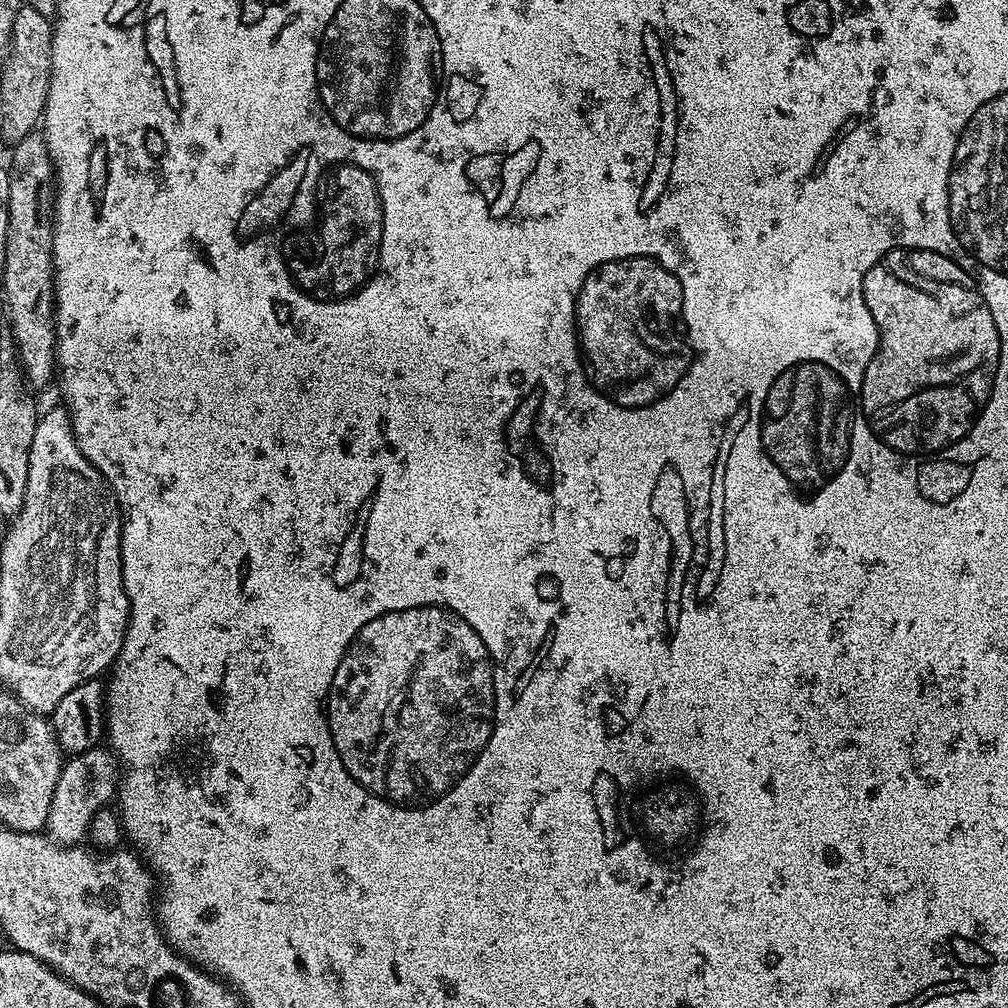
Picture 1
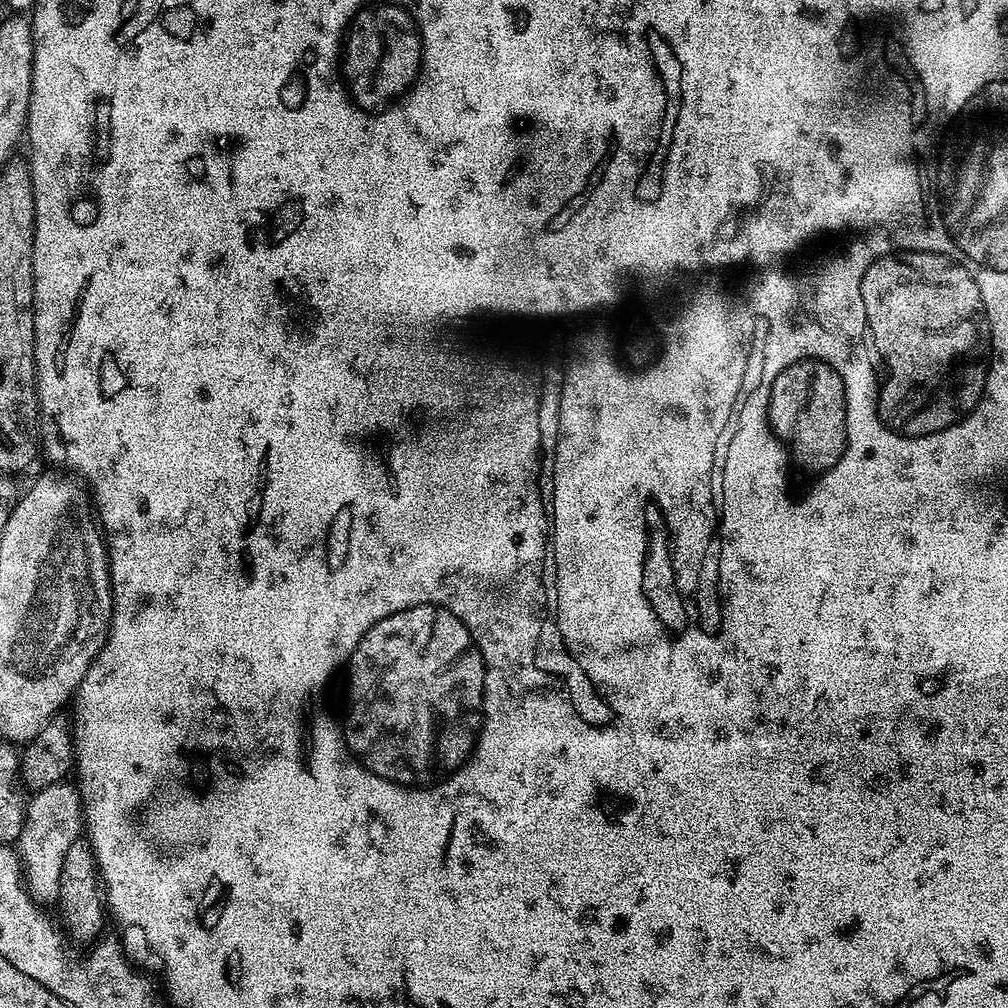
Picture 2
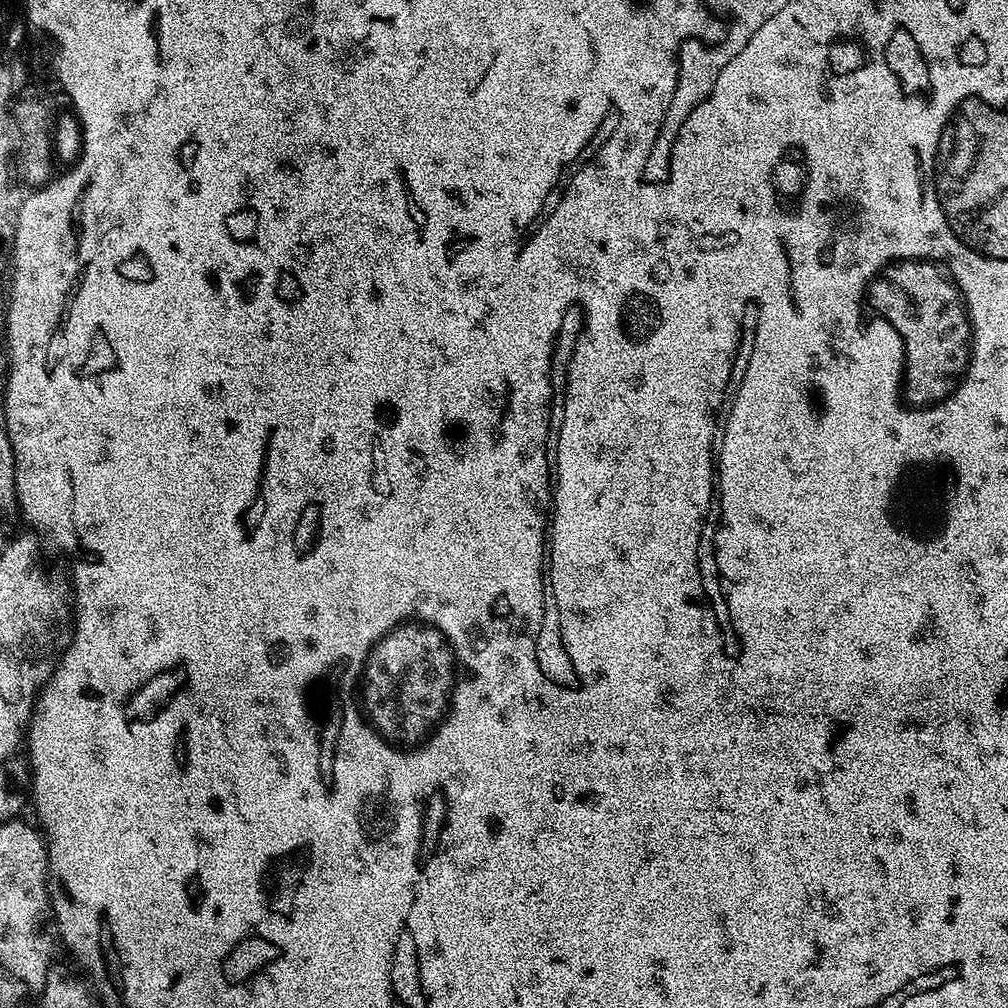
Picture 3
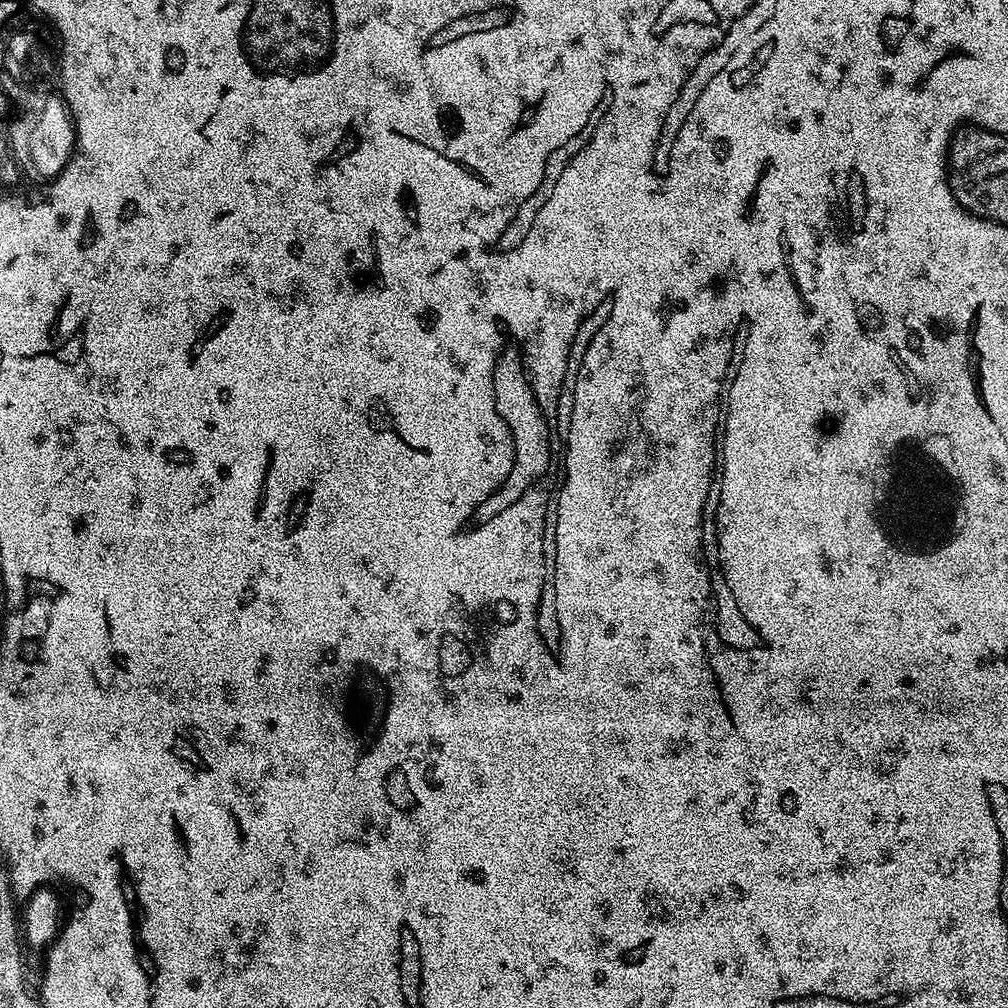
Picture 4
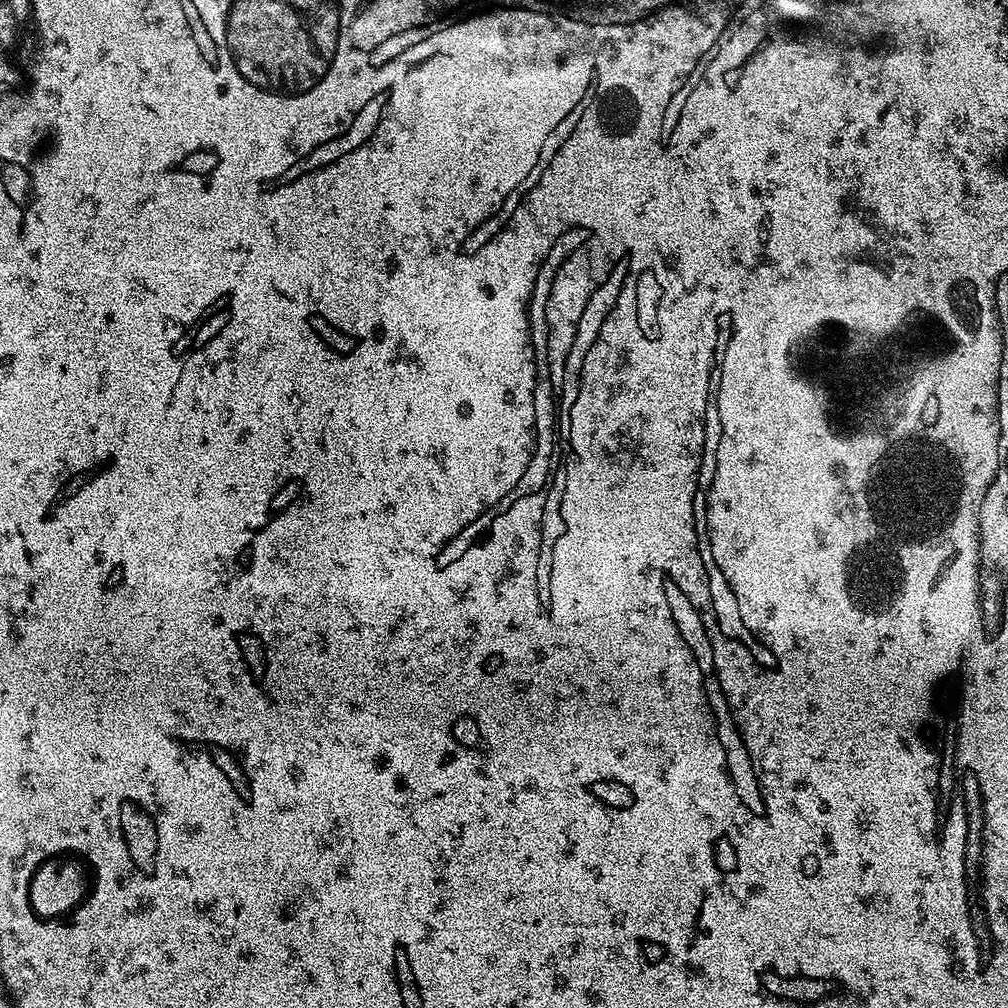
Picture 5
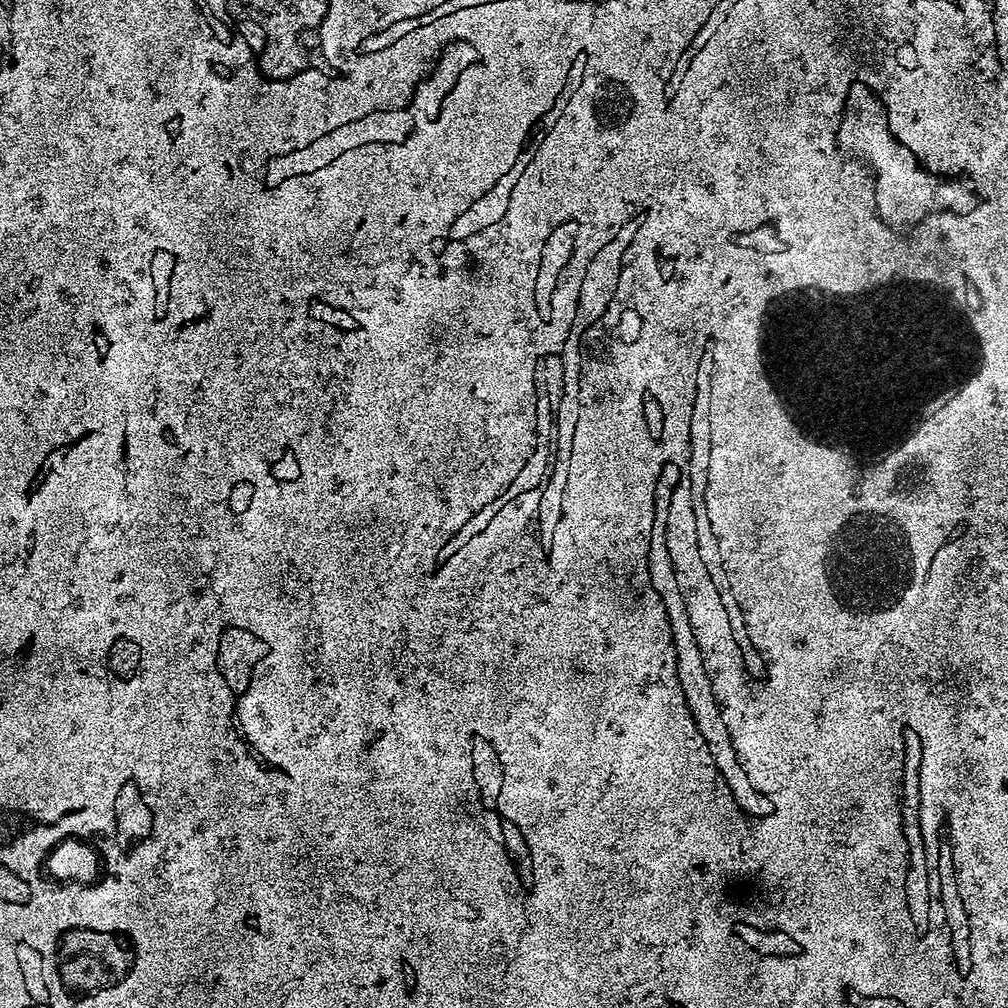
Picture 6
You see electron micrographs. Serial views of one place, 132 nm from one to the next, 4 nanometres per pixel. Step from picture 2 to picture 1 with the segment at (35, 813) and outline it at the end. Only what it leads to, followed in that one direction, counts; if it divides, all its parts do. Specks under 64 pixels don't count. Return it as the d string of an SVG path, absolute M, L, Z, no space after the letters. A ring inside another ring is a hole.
M104 746L77 752L69 760L72 761L69 764L67 761L60 769L58 786L54 786L54 802L50 802L46 832L58 844L76 846L89 835L91 820L98 814L100 808L109 803L108 799L111 796L113 799L117 795L118 760Z

